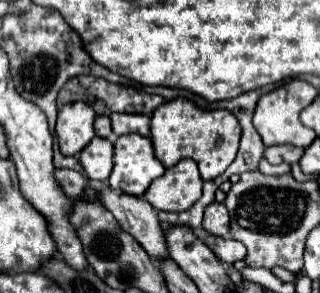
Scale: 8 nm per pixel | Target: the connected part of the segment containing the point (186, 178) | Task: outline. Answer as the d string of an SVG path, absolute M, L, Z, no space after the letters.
M185 158L173 168L167 168L165 174L155 180L155 184L151 184L143 196L155 210L183 212L201 198L201 190L203 180L199 176L197 164Z

